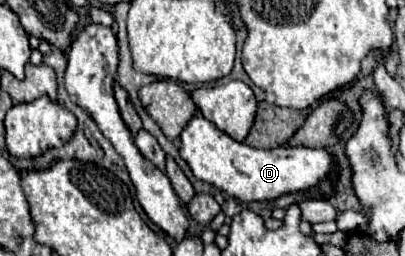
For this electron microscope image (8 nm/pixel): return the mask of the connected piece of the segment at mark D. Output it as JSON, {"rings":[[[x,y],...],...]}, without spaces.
{"rings":[[[195,114],[187,128],[181,132],[179,152],[181,158],[189,164],[195,178],[217,186],[227,196],[241,202],[267,202],[283,194],[313,188],[331,170],[331,154],[327,150],[311,150],[303,146],[259,150],[247,146],[245,142],[233,140],[201,114]]]}

